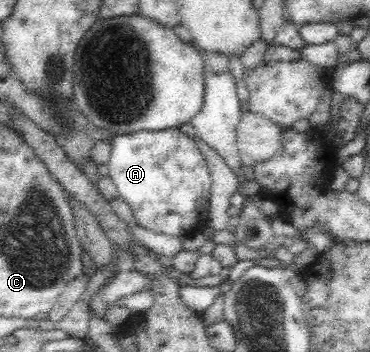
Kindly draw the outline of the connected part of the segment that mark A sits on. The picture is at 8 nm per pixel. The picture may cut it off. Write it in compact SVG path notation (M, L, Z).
M177 127L158 131L140 130L116 134L111 142L111 155L107 163L108 175L116 185L119 197L124 199L133 213L133 222L144 229L165 233L170 237L187 237L201 232L208 226L208 207L212 178L204 154L198 149L193 138Z

